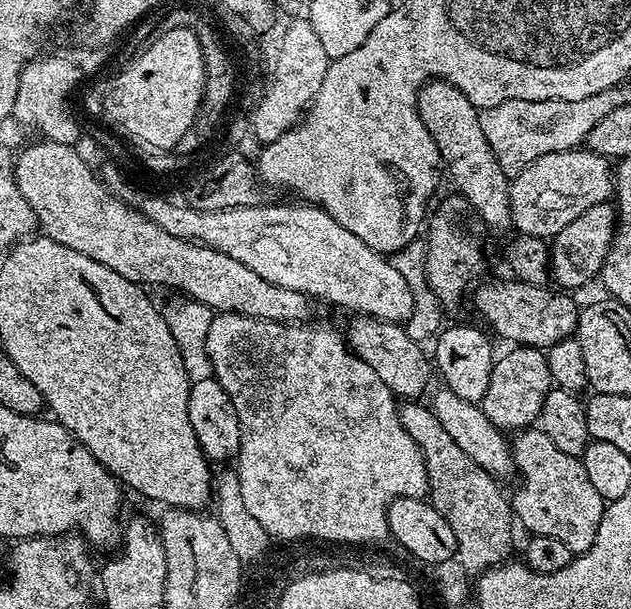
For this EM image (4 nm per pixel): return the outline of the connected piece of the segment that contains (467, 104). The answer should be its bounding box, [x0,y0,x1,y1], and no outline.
[418,79,514,233]

